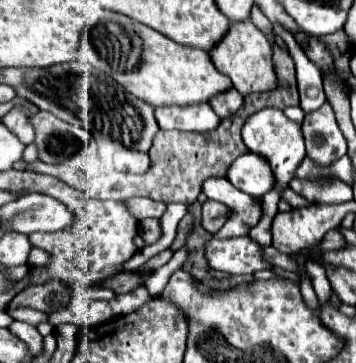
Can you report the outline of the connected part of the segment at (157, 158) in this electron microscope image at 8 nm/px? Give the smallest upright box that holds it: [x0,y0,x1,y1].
[93,43,299,205]

